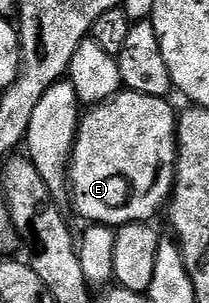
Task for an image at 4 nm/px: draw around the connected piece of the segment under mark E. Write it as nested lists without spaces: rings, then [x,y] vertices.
[[[121,91],[113,95],[110,99],[106,99],[101,105],[91,106],[91,108],[81,116],[80,126],[76,132],[76,142],[72,147],[72,162],[68,165],[68,183],[70,186],[72,205],[76,208],[77,215],[84,220],[84,223],[110,225],[113,227],[129,225],[135,221],[148,223],[153,220],[151,217],[154,216],[159,209],[161,212],[161,210],[165,208],[166,202],[172,193],[172,186],[176,181],[176,122],[178,120],[178,113],[172,110],[170,102],[171,100],[163,97]]]

